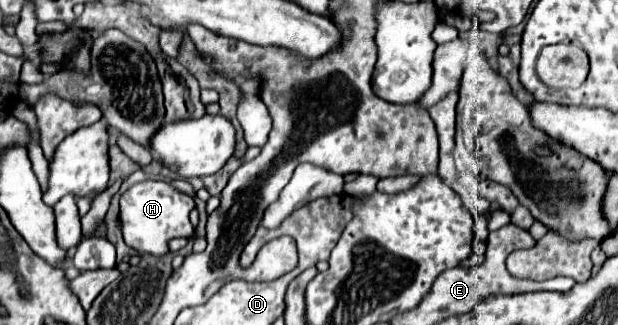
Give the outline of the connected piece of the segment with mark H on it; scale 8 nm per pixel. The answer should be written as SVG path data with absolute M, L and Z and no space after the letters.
M141 181L129 187L121 195L121 213L119 223L125 243L141 255L163 257L169 253L169 239L173 237L191 237L193 225L189 221L189 211L195 207L195 201L173 189L167 181Z

